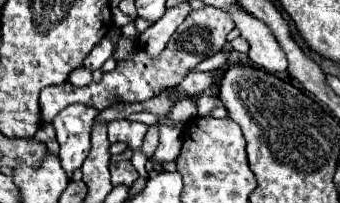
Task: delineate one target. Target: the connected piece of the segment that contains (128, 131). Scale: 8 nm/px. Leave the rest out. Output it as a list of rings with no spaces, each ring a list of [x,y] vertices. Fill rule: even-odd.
[[[110,121],[107,127],[107,136],[110,143],[126,143],[128,149],[134,151],[134,167],[136,171],[144,171],[144,163],[146,163],[146,155],[142,153],[142,141],[146,135],[148,127],[144,123],[134,123],[134,121]]]

